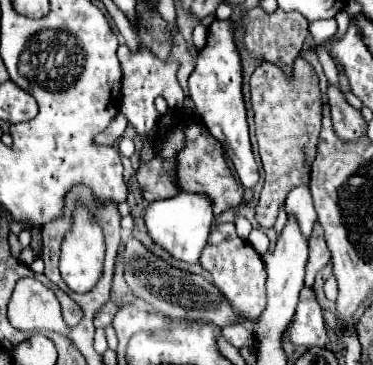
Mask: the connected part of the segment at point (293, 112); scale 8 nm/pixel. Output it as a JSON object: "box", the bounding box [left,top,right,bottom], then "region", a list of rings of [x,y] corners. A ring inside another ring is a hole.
{"box":[250,59,321,227],"region":[[[305,59],[293,61],[293,77],[269,61],[263,61],[250,78],[250,96],[255,111],[255,135],[265,169],[265,185],[257,203],[257,223],[273,227],[287,193],[309,181],[317,135],[321,131],[321,91],[313,67]]]}

